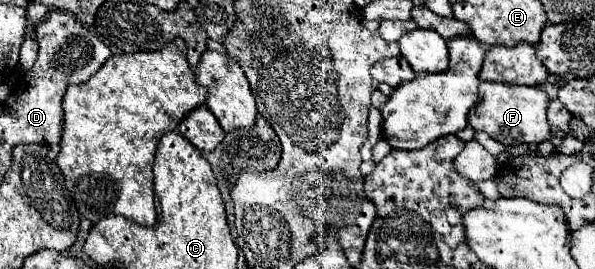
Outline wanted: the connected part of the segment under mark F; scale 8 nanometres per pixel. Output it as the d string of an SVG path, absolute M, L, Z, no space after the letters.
M497 83L479 85L479 101L471 109L471 127L485 131L503 145L531 145L551 139L551 125L547 121L549 95L539 87L501 87Z

